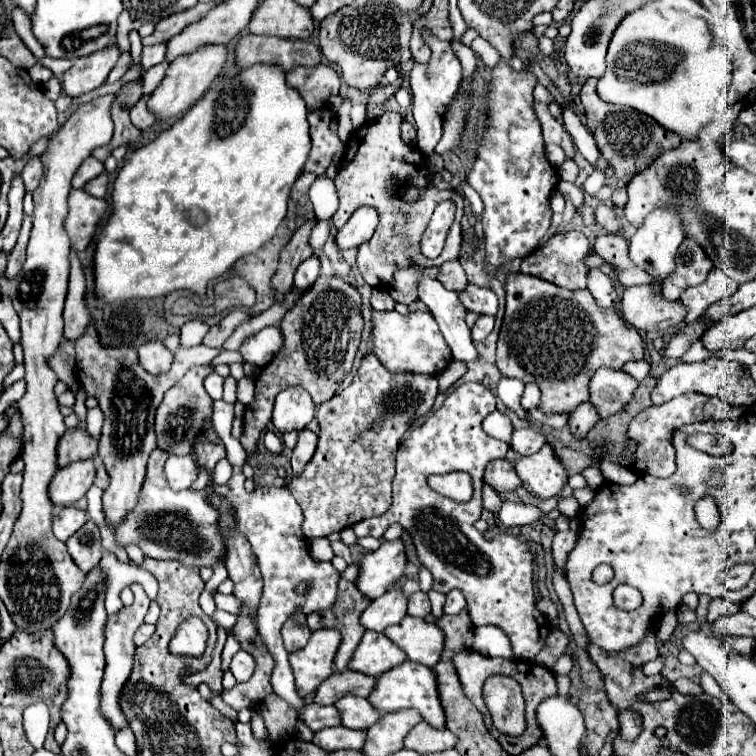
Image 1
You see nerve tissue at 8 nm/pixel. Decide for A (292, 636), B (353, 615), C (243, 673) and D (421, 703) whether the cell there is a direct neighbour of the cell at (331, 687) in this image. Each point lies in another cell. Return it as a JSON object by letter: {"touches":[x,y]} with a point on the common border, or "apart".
{"A":"apart","B":{"touches":[340,671]},"C":"apart","D":{"touches":[373,689]}}

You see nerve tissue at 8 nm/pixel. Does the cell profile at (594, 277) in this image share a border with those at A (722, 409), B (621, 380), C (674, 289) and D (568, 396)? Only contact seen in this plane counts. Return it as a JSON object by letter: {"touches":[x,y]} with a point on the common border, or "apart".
{"A":"apart","B":"apart","C":"apart","D":{"touches":[597,302]}}

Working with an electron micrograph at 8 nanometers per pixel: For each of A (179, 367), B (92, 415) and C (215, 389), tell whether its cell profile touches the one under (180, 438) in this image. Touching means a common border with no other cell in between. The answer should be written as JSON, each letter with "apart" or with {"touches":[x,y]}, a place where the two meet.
{"A":{"touches":[163,396]},"B":"apart","C":{"touches":[205,388]}}

